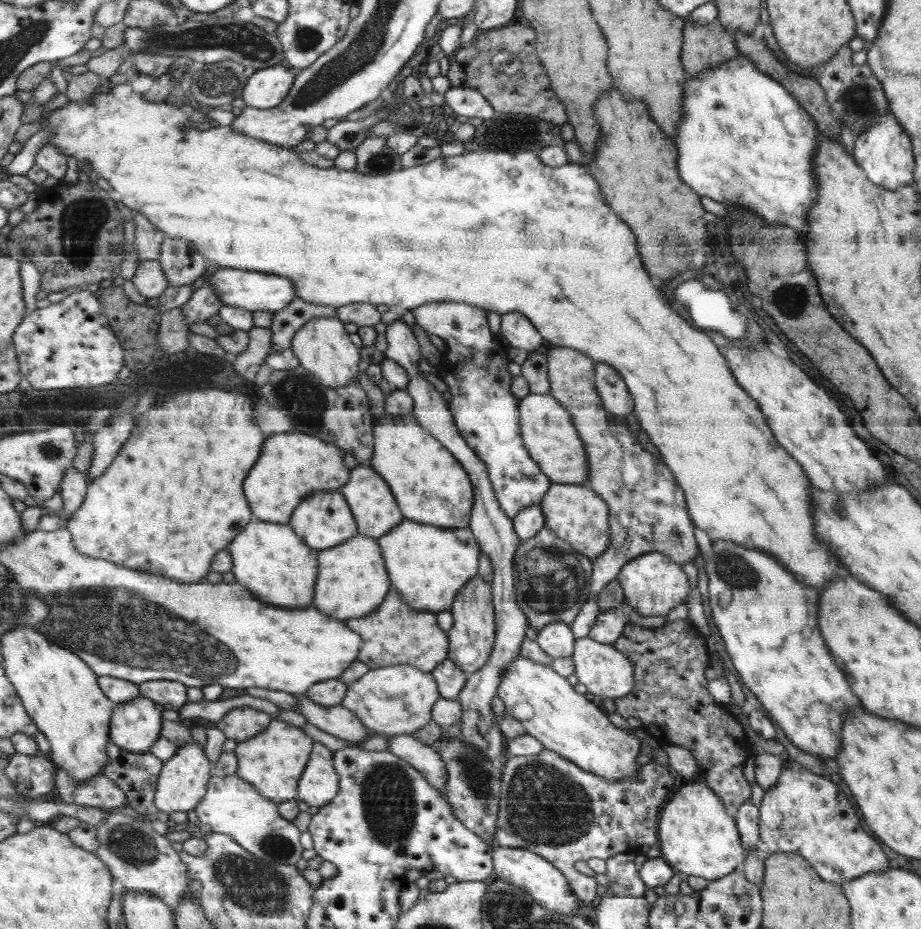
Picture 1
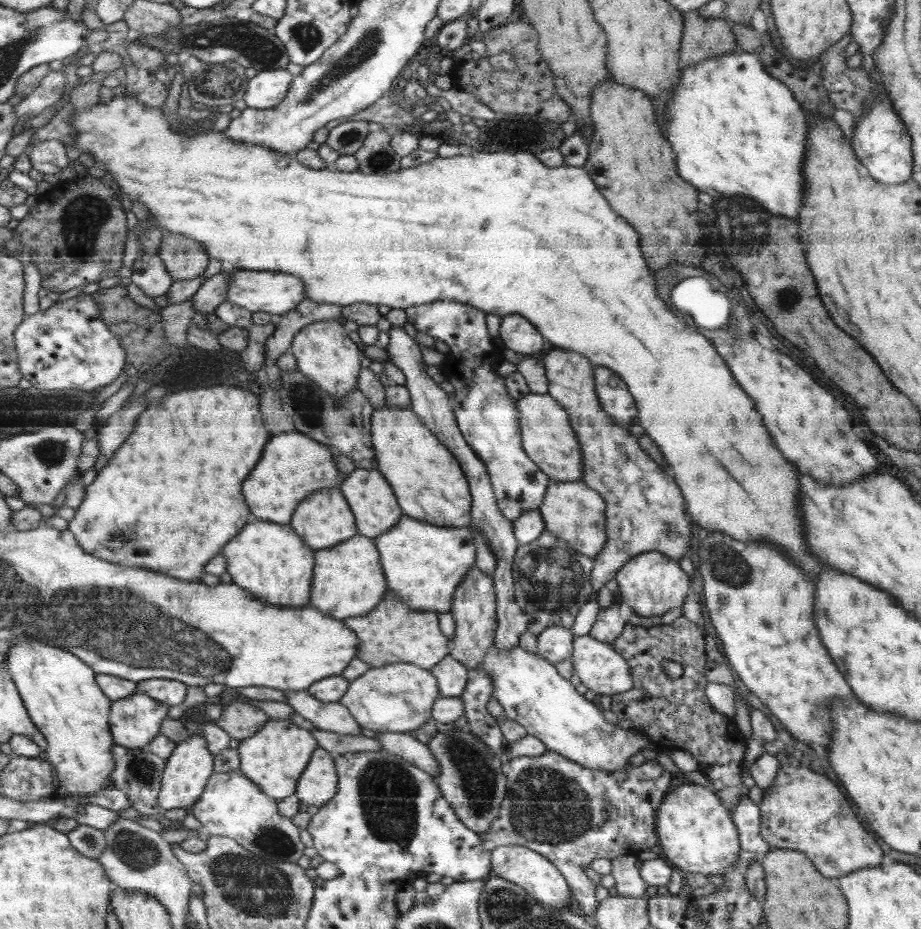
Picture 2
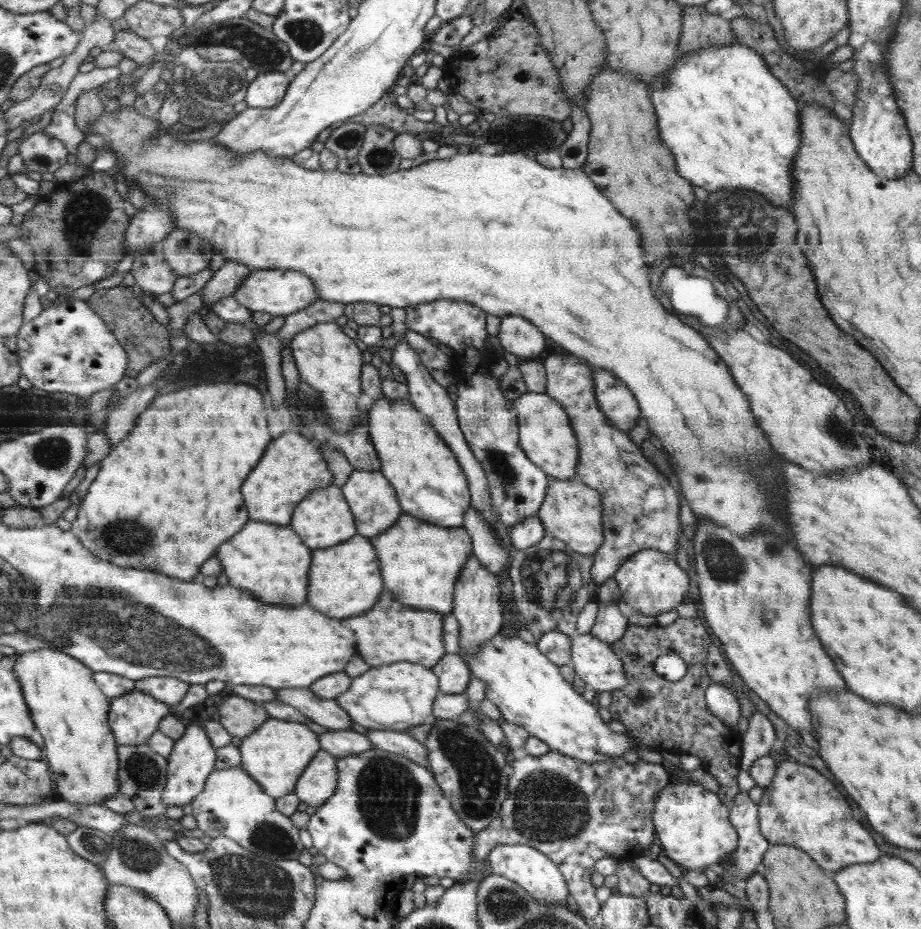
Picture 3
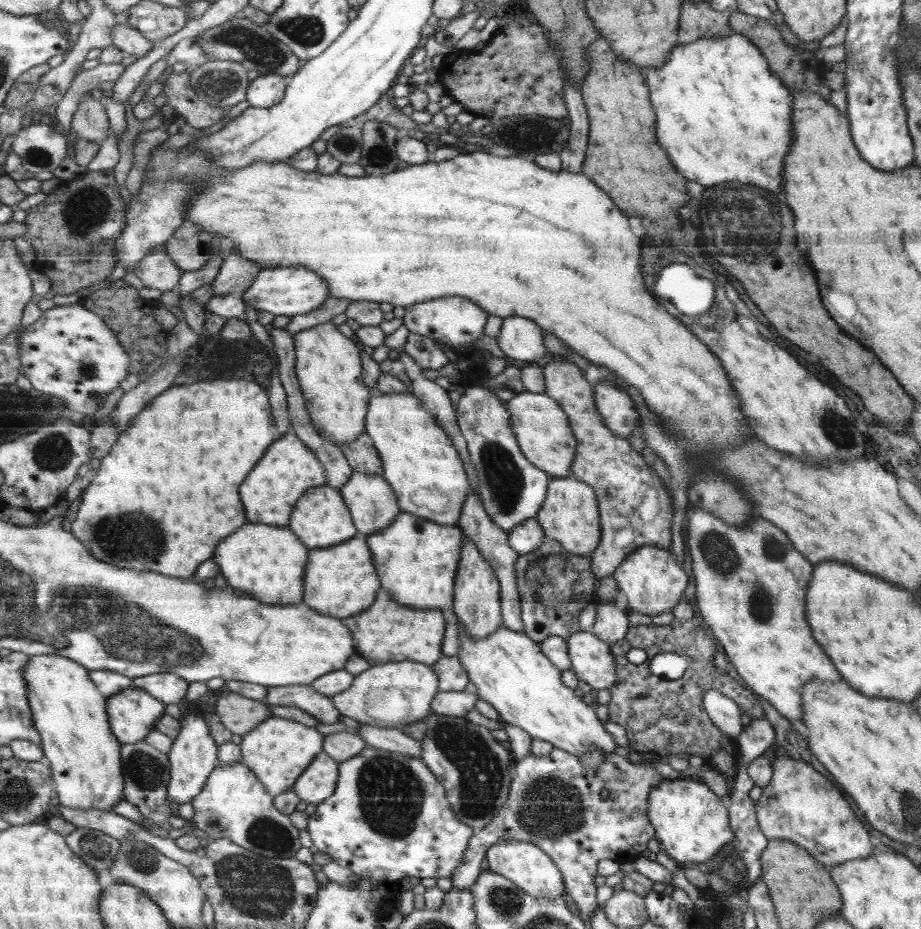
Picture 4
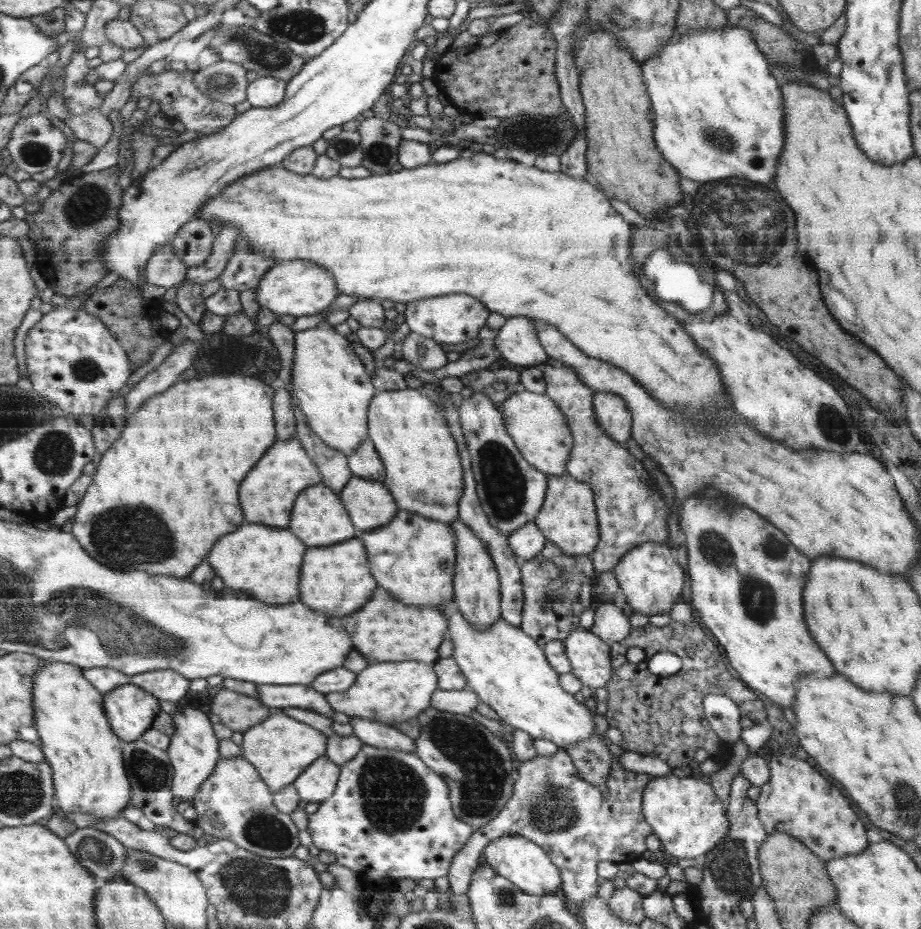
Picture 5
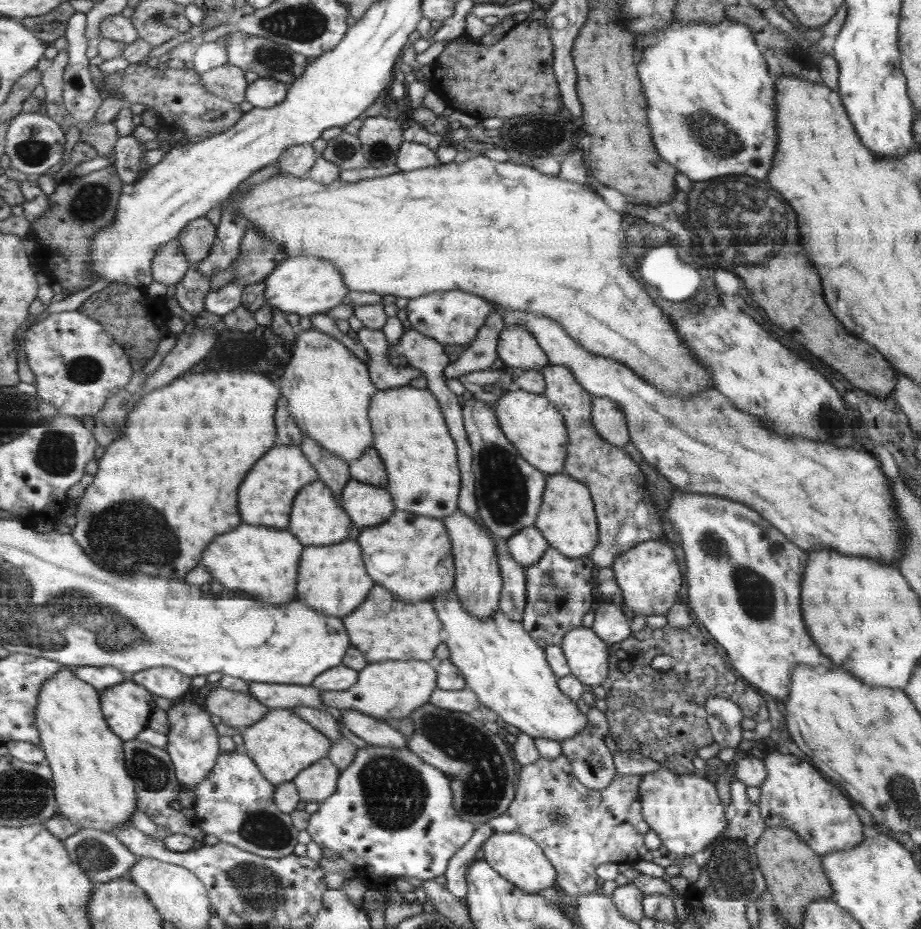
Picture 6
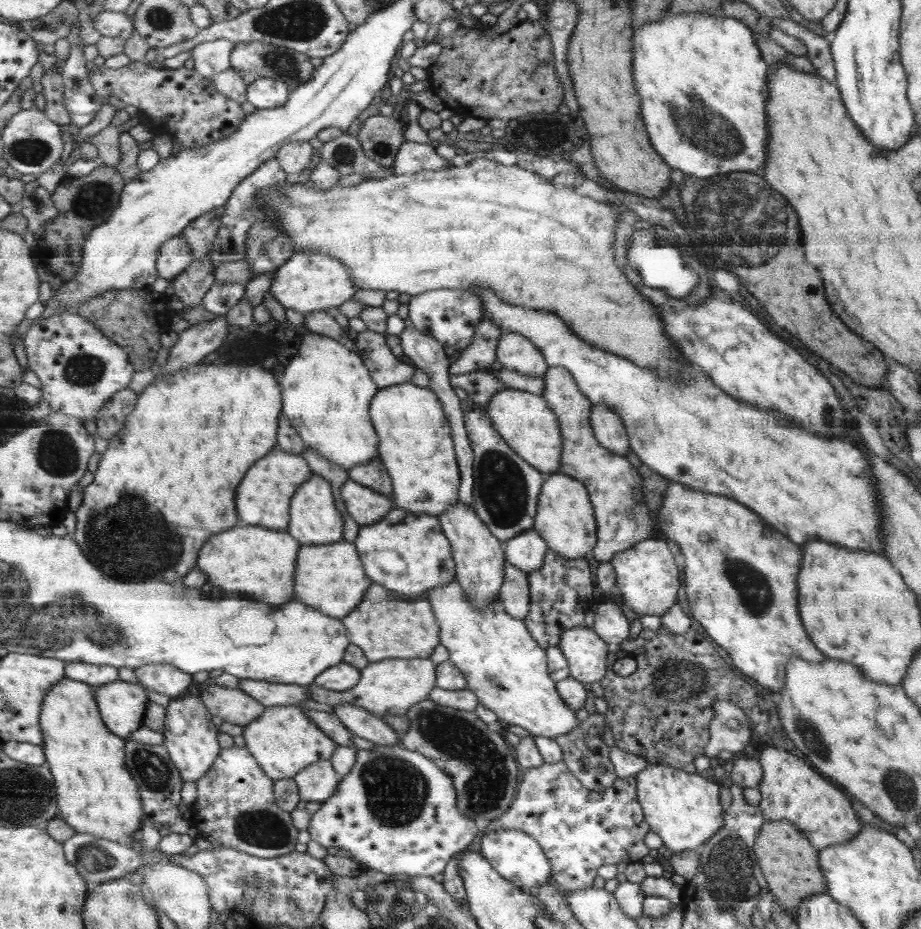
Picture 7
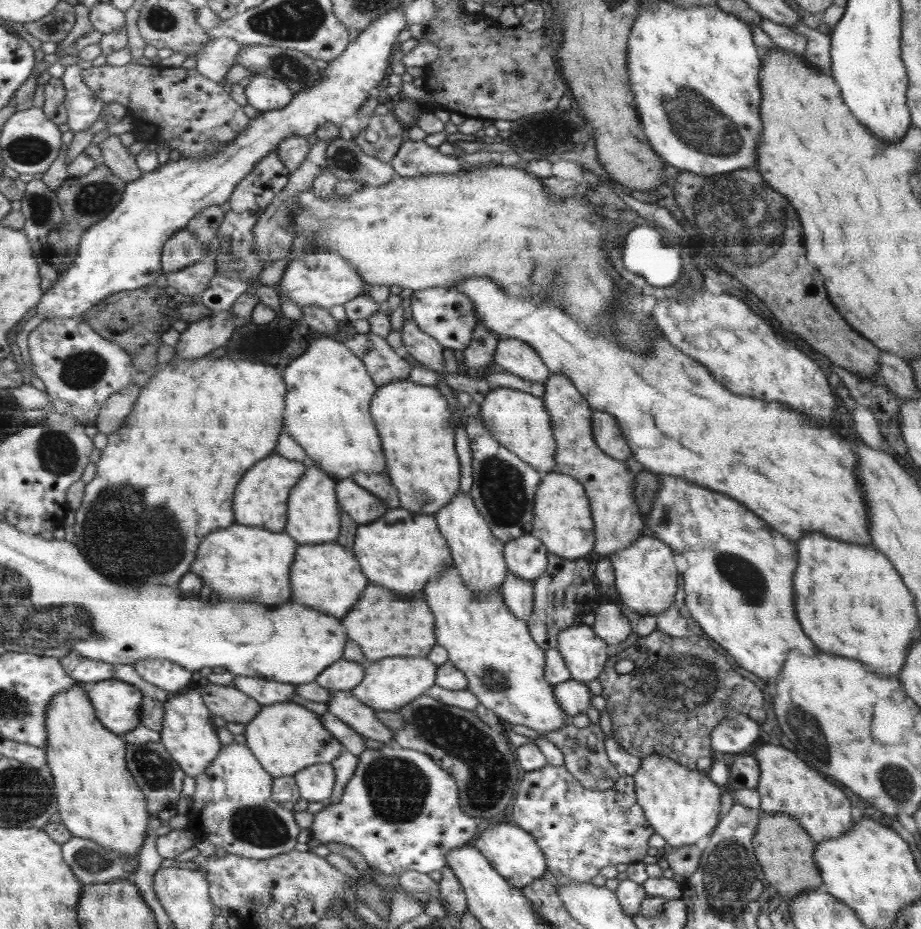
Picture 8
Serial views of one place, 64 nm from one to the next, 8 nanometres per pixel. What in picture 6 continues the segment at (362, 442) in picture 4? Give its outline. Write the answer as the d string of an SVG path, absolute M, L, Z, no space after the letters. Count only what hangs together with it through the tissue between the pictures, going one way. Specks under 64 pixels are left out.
M374 447L360 456L360 459L350 462L349 473L354 480L363 481L380 488L386 488L388 484L388 473Z

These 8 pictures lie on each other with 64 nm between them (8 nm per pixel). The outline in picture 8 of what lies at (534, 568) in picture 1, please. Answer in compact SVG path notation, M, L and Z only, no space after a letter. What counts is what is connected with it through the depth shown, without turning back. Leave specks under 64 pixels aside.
M548 553L548 566L544 575L532 582L533 610L527 624L536 644L547 650L559 646L559 634L567 628L584 622L584 616L595 612L598 607L596 591L596 564L592 560L568 560L564 556Z

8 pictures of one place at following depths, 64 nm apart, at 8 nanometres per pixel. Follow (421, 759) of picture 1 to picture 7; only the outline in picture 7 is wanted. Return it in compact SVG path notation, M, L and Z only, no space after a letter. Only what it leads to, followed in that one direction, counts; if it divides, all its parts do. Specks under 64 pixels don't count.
M354 703L335 704L335 715L352 733L360 738L366 738L375 745L400 745L401 738L399 734L389 726L380 716L371 713L367 708L356 706Z

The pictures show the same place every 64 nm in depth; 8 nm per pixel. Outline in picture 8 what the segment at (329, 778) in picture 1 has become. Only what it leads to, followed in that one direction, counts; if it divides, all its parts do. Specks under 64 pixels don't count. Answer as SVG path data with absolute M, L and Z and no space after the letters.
M316 764L296 773L295 782L301 799L309 802L326 802L335 787L335 770L332 764Z

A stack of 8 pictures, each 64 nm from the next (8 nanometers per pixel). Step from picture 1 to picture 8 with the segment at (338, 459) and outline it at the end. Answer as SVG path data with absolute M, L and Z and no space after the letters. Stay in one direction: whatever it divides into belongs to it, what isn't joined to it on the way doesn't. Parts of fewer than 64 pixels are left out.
M274 454L268 460L260 460L248 476L244 476L244 484L238 488L236 496L236 520L248 526L262 526L272 530L284 530L287 524L286 508L290 502L291 491L307 472L307 466L298 460L288 460L287 457Z

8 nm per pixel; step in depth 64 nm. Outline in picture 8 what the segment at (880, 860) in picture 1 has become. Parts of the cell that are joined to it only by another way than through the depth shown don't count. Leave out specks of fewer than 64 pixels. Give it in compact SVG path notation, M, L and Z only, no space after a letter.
M760 744L754 750L761 775L755 789L761 798L760 810L766 814L788 814L807 830L815 843L847 834L852 827L850 802L840 788L826 782L816 770L808 768L807 762L801 760L790 749L774 744Z

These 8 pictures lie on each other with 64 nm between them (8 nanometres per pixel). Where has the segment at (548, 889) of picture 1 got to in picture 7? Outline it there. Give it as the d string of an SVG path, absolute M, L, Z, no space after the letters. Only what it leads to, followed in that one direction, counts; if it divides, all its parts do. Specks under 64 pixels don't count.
M499 830L486 833L480 838L480 852L483 857L487 857L492 868L500 873L505 880L511 884L529 892L534 887L547 884L550 876L550 860L546 860L543 847L535 837L520 830Z

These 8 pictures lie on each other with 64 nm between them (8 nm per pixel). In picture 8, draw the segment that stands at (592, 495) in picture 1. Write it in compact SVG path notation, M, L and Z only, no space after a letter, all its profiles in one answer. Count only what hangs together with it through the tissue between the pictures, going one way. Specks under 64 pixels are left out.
M552 470L542 475L542 482L535 496L534 529L531 535L542 542L549 553L564 556L568 560L588 554L595 546L595 532L592 532L590 501L583 484L573 476Z

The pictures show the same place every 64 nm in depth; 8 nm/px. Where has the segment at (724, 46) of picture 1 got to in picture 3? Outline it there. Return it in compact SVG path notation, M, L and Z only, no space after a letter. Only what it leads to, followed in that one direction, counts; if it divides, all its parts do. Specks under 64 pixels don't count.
M704 5L684 7L684 34L680 39L680 52L692 53L702 47L726 45L734 41L729 15L709 13Z

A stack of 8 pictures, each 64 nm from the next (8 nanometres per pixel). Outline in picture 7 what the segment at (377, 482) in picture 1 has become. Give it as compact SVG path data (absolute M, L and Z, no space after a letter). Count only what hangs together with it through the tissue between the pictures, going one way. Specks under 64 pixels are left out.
M350 478L340 487L340 494L349 515L360 526L380 522L380 519L390 514L392 508L395 508L390 497Z

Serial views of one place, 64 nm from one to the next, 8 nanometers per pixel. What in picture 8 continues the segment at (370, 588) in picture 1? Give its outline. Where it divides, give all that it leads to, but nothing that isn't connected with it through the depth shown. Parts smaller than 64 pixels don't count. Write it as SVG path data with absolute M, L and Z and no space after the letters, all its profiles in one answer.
M337 543L304 544L300 546L300 556L296 556L296 568L292 568L292 598L296 594L298 604L308 604L310 608L320 608L320 612L328 612L330 616L346 616L356 600L360 600L360 592L366 588L368 580L362 574L362 566L358 566L358 558Z

